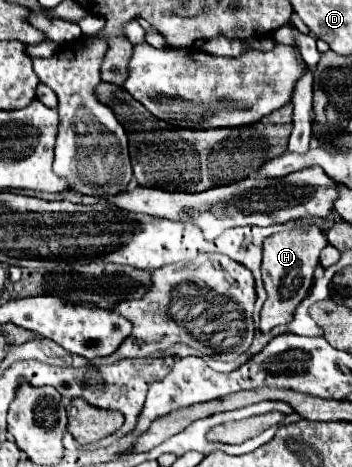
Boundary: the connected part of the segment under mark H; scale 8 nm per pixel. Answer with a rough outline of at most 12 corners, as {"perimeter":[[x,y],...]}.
{"perimeter":[[322,230],[264,242],[260,332],[288,324],[308,296]]}

